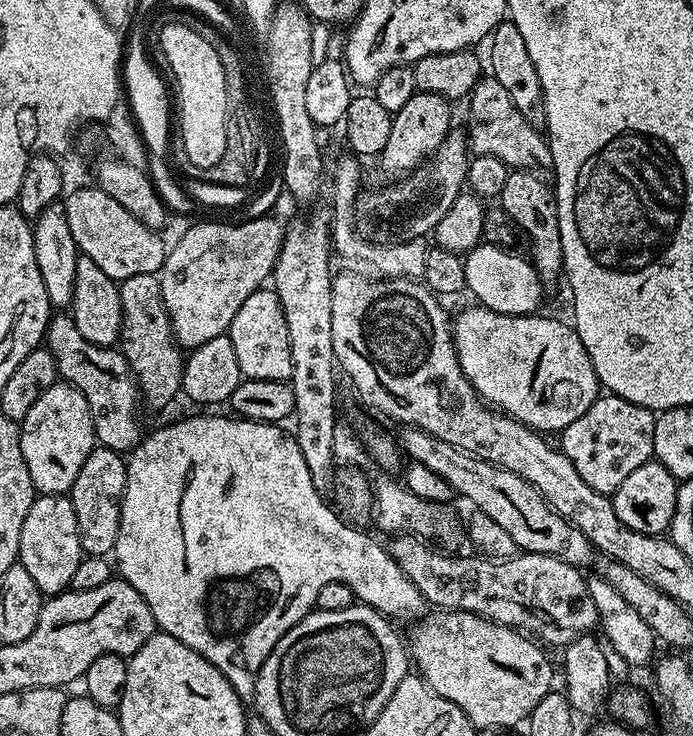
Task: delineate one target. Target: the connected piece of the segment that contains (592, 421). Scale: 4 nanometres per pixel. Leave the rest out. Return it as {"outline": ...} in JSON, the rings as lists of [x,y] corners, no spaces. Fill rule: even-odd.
{"outline":[[[601,394],[596,401],[582,414],[582,418],[574,418],[570,426],[566,426],[559,437],[558,447],[564,452],[566,458],[574,464],[574,469],[582,476],[590,490],[598,490],[604,496],[611,497],[618,490],[627,477],[638,466],[653,459],[654,450],[654,426],[656,425],[657,413],[651,412],[649,408],[638,406],[634,402],[626,402],[621,396]]]}

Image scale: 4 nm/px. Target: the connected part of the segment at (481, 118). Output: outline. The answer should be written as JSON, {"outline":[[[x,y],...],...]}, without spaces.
{"outline":[[[490,74],[485,75],[473,86],[471,96],[467,97],[467,104],[466,139],[469,149],[475,155],[493,156],[508,165],[509,169],[522,172],[539,173],[540,168],[547,169],[551,165],[552,155],[547,139],[542,135],[541,129],[536,129],[532,125],[535,123],[524,116],[518,106],[514,106],[510,94],[506,94],[505,88],[502,87],[502,82],[498,82]]]}

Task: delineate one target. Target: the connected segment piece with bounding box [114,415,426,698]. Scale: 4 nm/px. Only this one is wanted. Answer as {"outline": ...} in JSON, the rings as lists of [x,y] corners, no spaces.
{"outline":[[[188,416],[185,420],[176,420],[173,424],[150,433],[149,436],[147,433],[132,449],[126,460],[128,473],[120,507],[114,564],[117,569],[120,567],[119,575],[122,579],[130,586],[134,586],[138,594],[142,594],[146,606],[150,606],[150,614],[154,614],[159,631],[178,638],[178,642],[190,646],[190,650],[205,656],[228,679],[230,686],[234,686],[240,697],[252,698],[256,694],[256,675],[258,670],[262,670],[262,662],[266,662],[278,638],[282,638],[286,630],[293,628],[304,615],[316,608],[318,590],[322,590],[322,586],[330,586],[330,582],[342,582],[350,586],[353,597],[359,603],[367,604],[393,622],[399,620],[412,622],[423,617],[426,612],[426,601],[418,586],[414,586],[414,582],[410,582],[410,578],[402,574],[402,570],[392,558],[391,551],[385,545],[383,548],[374,537],[360,532],[364,530],[345,522],[335,507],[327,508],[324,505],[324,498],[314,486],[314,478],[310,478],[306,458],[302,458],[302,450],[298,450],[295,435],[288,433],[287,436],[280,429],[283,427],[279,423],[264,424],[261,420],[228,416]]]}

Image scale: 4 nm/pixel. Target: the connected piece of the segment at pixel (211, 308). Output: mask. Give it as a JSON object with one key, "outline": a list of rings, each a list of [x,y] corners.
{"outline":[[[267,214],[255,218],[245,218],[241,224],[196,224],[188,228],[176,240],[176,245],[167,249],[164,265],[158,273],[162,302],[172,323],[172,333],[181,349],[191,350],[210,342],[210,338],[225,335],[234,322],[234,314],[259,288],[265,287],[276,266],[276,259],[284,241],[285,225],[275,220],[275,215]]]}

